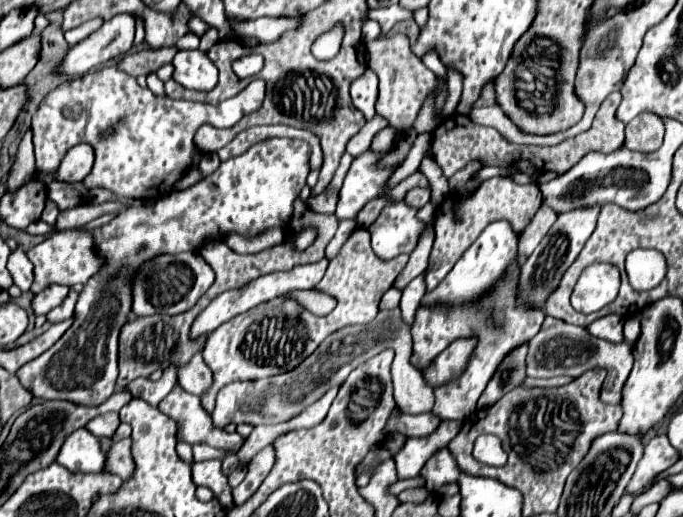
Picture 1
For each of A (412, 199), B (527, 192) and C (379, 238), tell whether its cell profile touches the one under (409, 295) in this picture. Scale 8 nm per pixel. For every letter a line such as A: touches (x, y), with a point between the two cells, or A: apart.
A: apart
B: touches (425, 281)
C: apart

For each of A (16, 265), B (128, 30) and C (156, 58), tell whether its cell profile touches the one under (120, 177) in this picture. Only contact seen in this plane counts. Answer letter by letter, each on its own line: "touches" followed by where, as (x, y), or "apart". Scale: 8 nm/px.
A: apart
B: touches (93, 70)
C: touches (125, 72)

